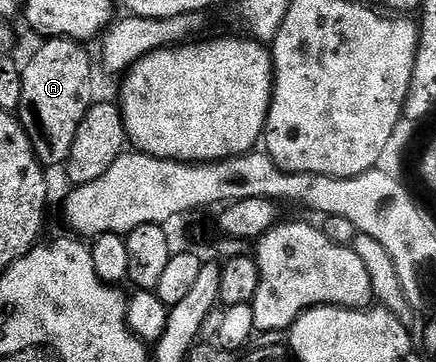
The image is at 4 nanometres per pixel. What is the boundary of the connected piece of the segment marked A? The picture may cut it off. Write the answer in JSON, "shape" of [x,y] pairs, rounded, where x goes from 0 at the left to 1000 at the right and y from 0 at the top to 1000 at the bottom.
{"shape":[[[106,105],[96,130],[55,177],[53,279],[44,326],[80,412],[85,439],[106,467],[147,464],[158,448],[163,401],[190,323],[218,282],[213,265],[213,174],[183,116],[149,105]]]}

